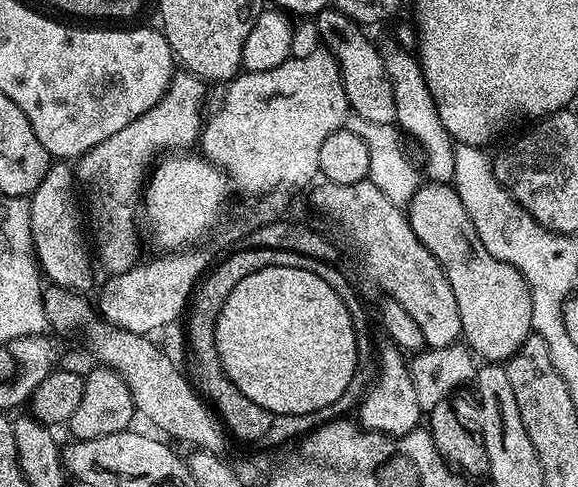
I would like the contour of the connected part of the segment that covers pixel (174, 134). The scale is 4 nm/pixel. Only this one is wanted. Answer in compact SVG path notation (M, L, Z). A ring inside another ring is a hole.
M178 71L163 98L155 102L147 114L135 118L131 126L123 126L119 134L111 134L107 142L99 142L99 146L76 161L76 183L82 193L85 191L84 203L89 203L87 224L90 229L93 227L93 236L97 239L95 256L98 261L101 259L106 273L126 272L138 263L139 201L143 196L147 169L162 154L177 154L192 149L189 147L200 141L203 127L201 103L205 100L205 88L206 81L187 71Z

